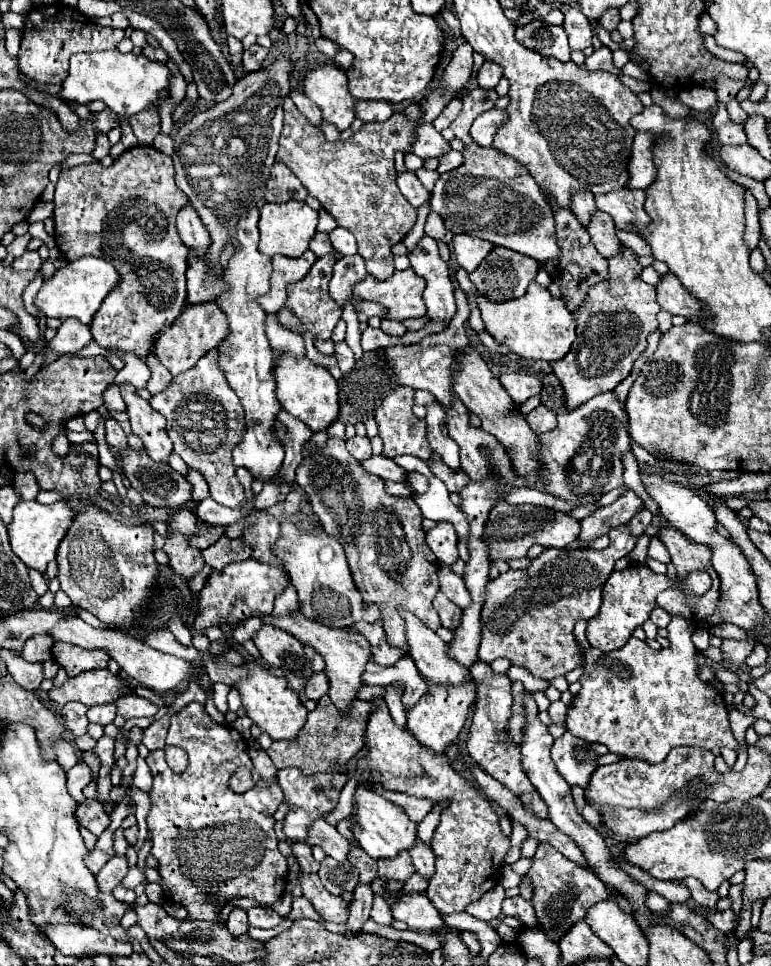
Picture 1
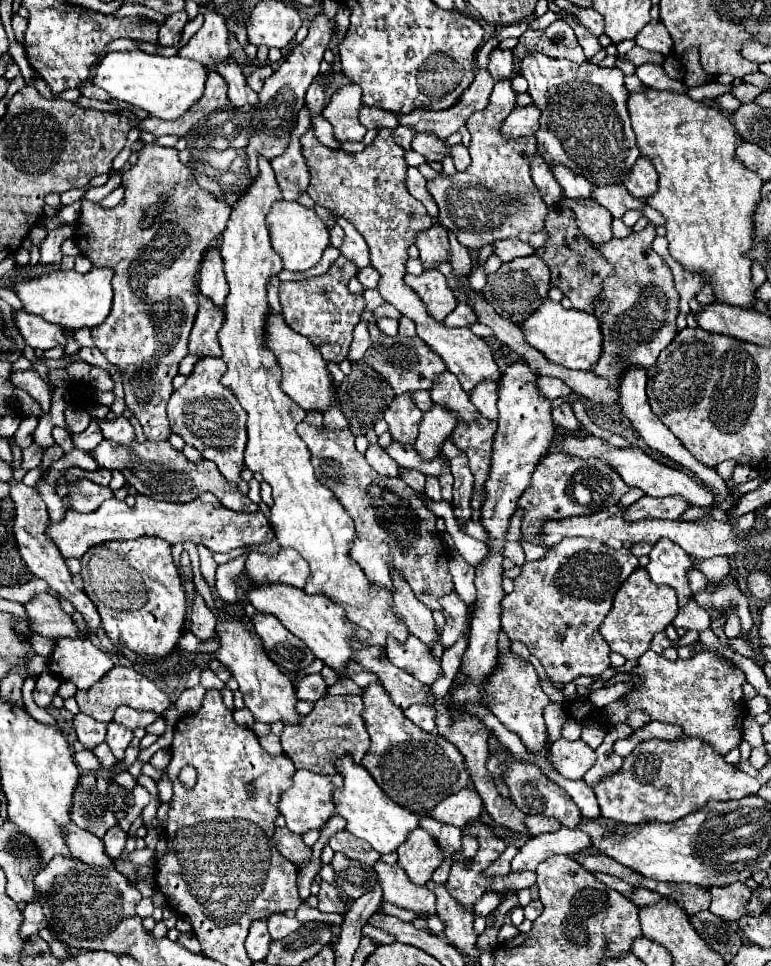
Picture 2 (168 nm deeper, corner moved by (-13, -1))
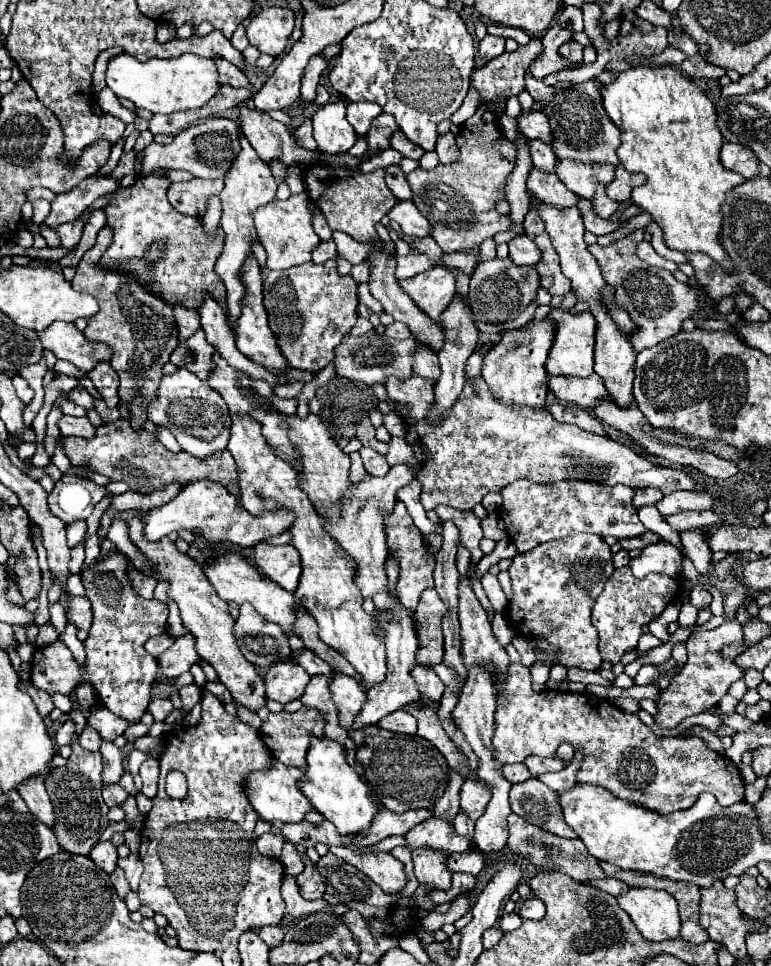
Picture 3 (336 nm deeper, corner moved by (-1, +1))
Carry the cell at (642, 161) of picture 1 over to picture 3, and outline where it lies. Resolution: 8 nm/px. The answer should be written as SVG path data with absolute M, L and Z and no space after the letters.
M618 166L616 170L616 178L606 186L606 194L616 200L616 202L624 202L630 200L630 194L636 186L642 186L646 182L644 174L632 174L626 168Z

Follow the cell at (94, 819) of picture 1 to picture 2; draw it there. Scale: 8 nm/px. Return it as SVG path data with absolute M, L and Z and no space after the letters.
M116 824L114 828L110 828L110 832L106 832L106 836L102 840L104 840L104 846L106 846L106 854L116 860L120 856L120 852L124 850L126 832L122 832L120 826Z

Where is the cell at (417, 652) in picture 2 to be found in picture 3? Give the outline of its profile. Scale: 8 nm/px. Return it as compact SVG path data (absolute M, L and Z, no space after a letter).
M414 666L412 676L418 682L418 692L422 694L422 698L428 700L428 702L438 702L440 704L446 686L436 676L436 672L432 668L426 668L426 666Z

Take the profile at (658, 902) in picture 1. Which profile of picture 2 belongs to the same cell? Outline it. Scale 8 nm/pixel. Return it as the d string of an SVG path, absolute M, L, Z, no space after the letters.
M636 888L638 892L634 894L632 902L636 902L638 906L652 906L656 904L656 900L660 900L662 896L658 892L652 892L652 890L646 890L646 888Z

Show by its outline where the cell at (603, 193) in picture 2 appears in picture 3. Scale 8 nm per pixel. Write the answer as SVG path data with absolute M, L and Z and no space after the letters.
M558 160L556 174L558 178L578 196L592 198L598 182L610 184L614 178L616 166L602 166L602 164L582 164L574 160Z

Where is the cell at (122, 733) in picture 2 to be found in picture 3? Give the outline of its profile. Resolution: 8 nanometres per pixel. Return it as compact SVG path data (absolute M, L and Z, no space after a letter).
M102 742L100 754L102 754L102 758L104 758L104 772L102 772L102 782L104 782L104 786L118 784L120 778L122 778L122 774L124 774L120 750L118 750L112 742Z

